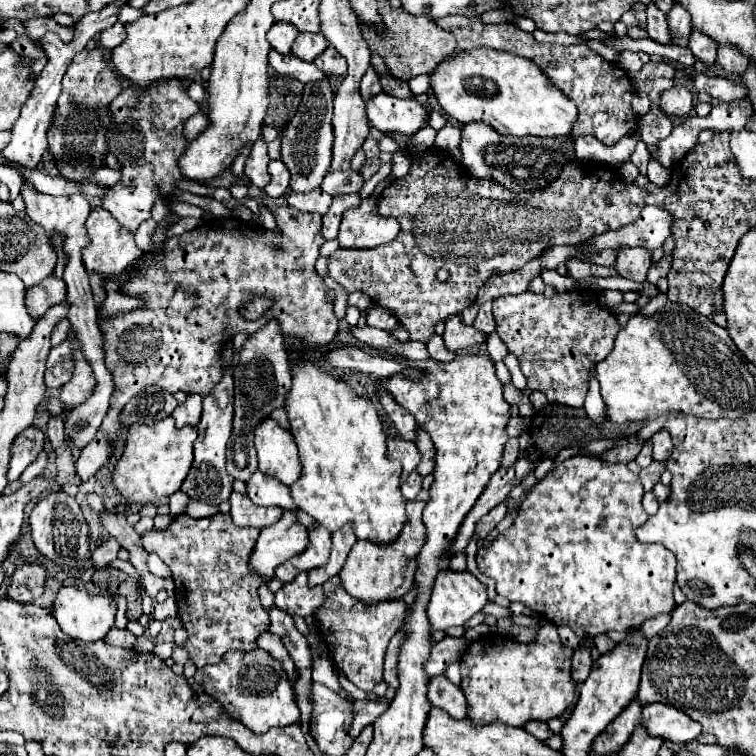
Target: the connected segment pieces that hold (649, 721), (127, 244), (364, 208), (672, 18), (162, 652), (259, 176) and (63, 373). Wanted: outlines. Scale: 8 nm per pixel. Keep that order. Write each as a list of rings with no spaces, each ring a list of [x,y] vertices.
[[[645,705],[641,723],[647,725],[649,735],[669,739],[673,743],[687,743],[701,735],[701,725],[671,705]]]
[[[93,207],[91,209],[85,227],[87,227],[87,233],[91,237],[91,243],[83,249],[83,263],[85,263],[85,269],[89,273],[99,273],[103,279],[119,277],[119,275],[123,275],[127,271],[127,267],[131,263],[135,263],[143,255],[143,251],[133,241],[133,233],[125,231],[113,219],[113,215],[103,207]]]
[[[363,199],[359,207],[343,213],[339,227],[339,245],[343,249],[373,249],[389,243],[399,233],[395,219],[385,219],[377,211],[377,203]]]
[[[675,3],[671,7],[671,11],[667,13],[667,25],[669,25],[669,33],[671,33],[671,43],[687,47],[687,39],[691,33],[691,17],[687,13],[687,9],[683,9],[683,5]]]
[[[162,642],[157,643],[153,650],[153,653],[159,656],[161,659],[166,661],[171,658],[174,648],[176,647],[175,642]]]
[[[259,135],[259,141],[255,141],[255,145],[247,157],[247,163],[245,163],[245,175],[259,189],[265,189],[265,185],[269,181],[269,171],[267,171],[269,161],[271,159],[267,155],[267,143],[265,143],[263,135]]]
[[[63,341],[57,347],[51,347],[47,357],[47,371],[45,371],[45,385],[49,389],[63,387],[75,369],[75,359],[71,353],[71,341]]]

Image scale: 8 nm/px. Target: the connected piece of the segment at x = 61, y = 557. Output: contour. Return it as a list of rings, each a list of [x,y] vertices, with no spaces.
[[[53,491],[45,499],[41,499],[33,507],[33,511],[29,515],[29,523],[31,523],[31,537],[33,537],[35,545],[39,547],[39,551],[43,555],[47,555],[57,565],[75,567],[79,561],[89,557],[87,521],[81,513],[79,503],[65,491]]]

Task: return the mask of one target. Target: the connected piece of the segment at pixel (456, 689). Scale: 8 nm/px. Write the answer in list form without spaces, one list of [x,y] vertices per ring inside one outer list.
[[[445,675],[433,677],[429,681],[427,697],[429,697],[429,701],[431,701],[433,707],[441,707],[441,709],[449,711],[449,715],[455,717],[455,719],[467,715],[465,693],[461,691],[459,685],[453,685]]]

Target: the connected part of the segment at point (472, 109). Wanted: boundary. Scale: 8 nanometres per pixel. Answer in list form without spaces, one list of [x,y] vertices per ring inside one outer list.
[[[493,49],[455,51],[431,73],[431,87],[447,115],[459,123],[483,121],[503,135],[569,137],[577,117],[575,103],[559,93],[533,61],[513,53]]]

